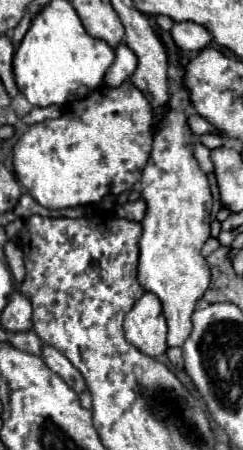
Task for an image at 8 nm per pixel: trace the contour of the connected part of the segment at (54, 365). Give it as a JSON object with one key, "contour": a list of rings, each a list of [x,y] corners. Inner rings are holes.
{"contour":[[[45,346],[41,358],[43,358],[45,364],[47,364],[53,372],[57,372],[77,394],[81,394],[81,392],[87,390],[81,372],[79,372],[59,350],[55,350],[53,346]]]}

